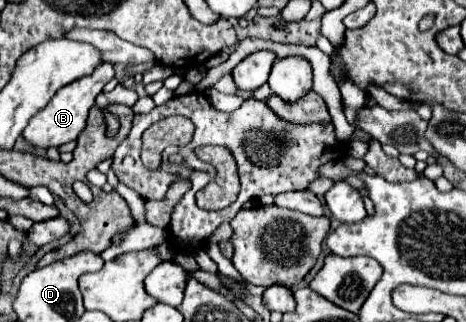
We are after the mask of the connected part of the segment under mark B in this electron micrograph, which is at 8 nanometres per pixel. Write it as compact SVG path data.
M102 62L94 68L92 74L88 76L82 76L78 78L76 82L70 82L70 86L64 86L62 90L58 90L58 94L54 94L54 98L38 112L34 114L34 118L30 118L28 126L24 128L22 136L34 144L34 146L42 146L42 148L48 148L48 146L60 146L64 142L70 142L70 140L76 140L78 134L84 130L86 126L86 118L88 118L88 112L90 108L94 106L94 100L96 96L102 92L102 88L114 78L114 64L110 62Z

